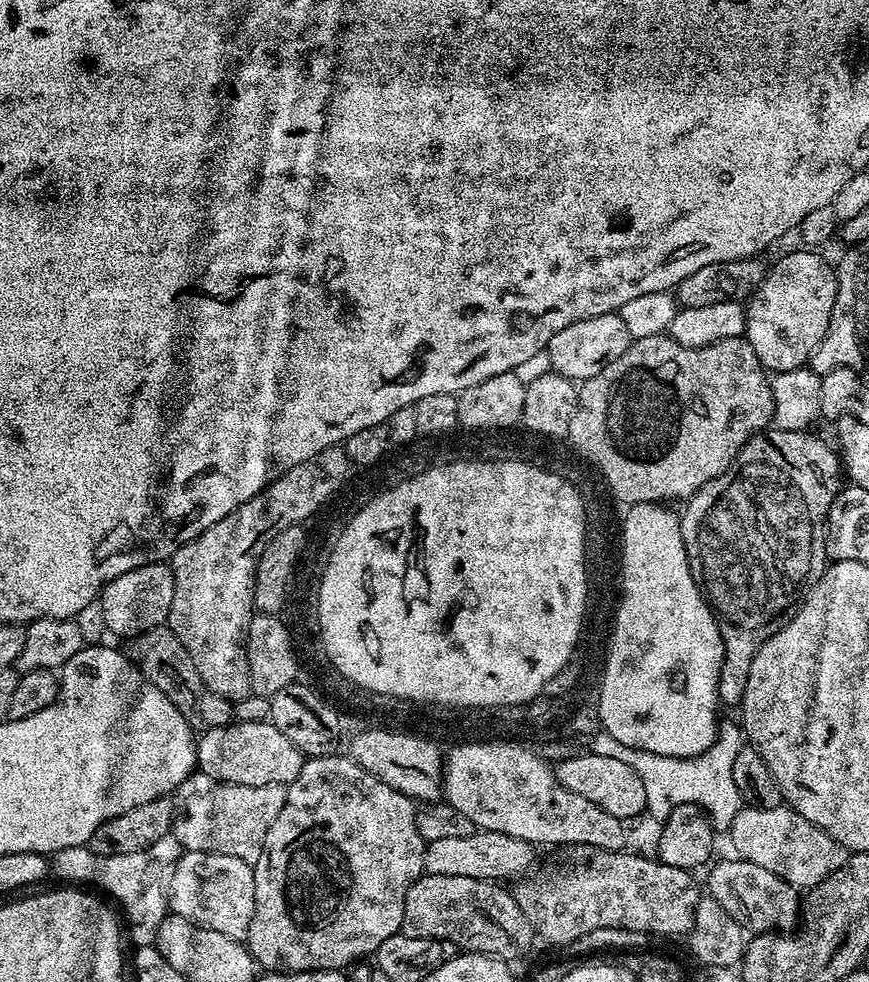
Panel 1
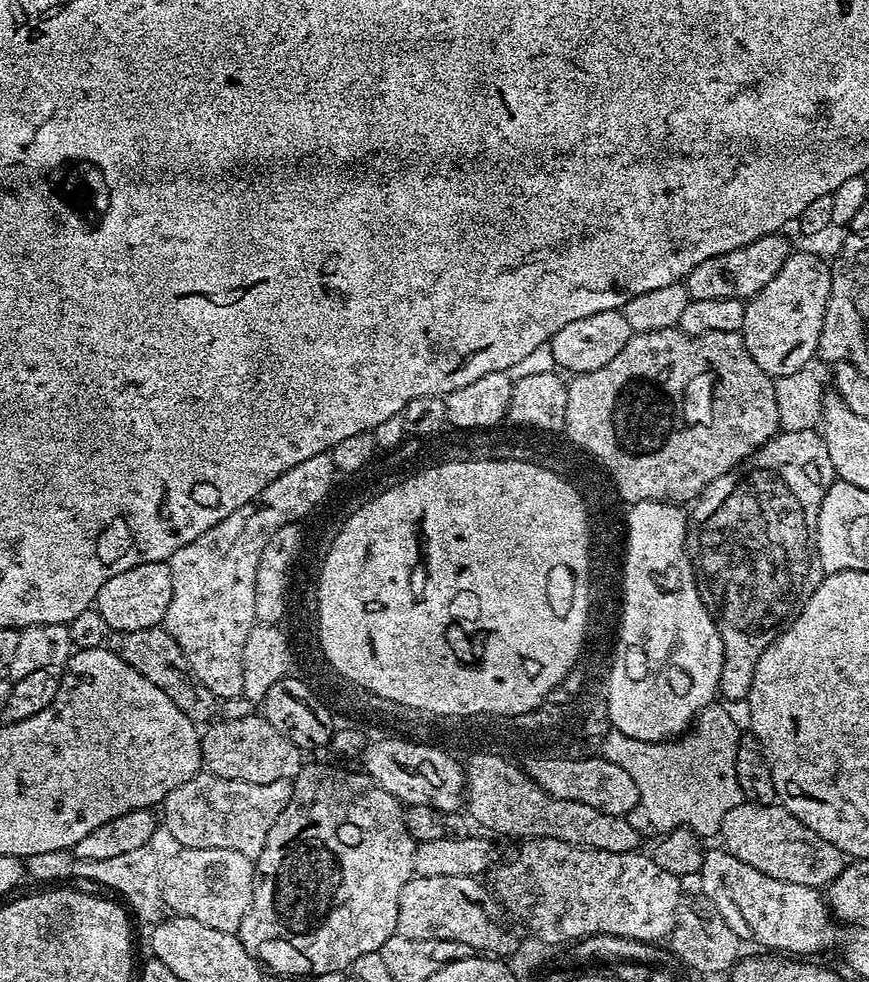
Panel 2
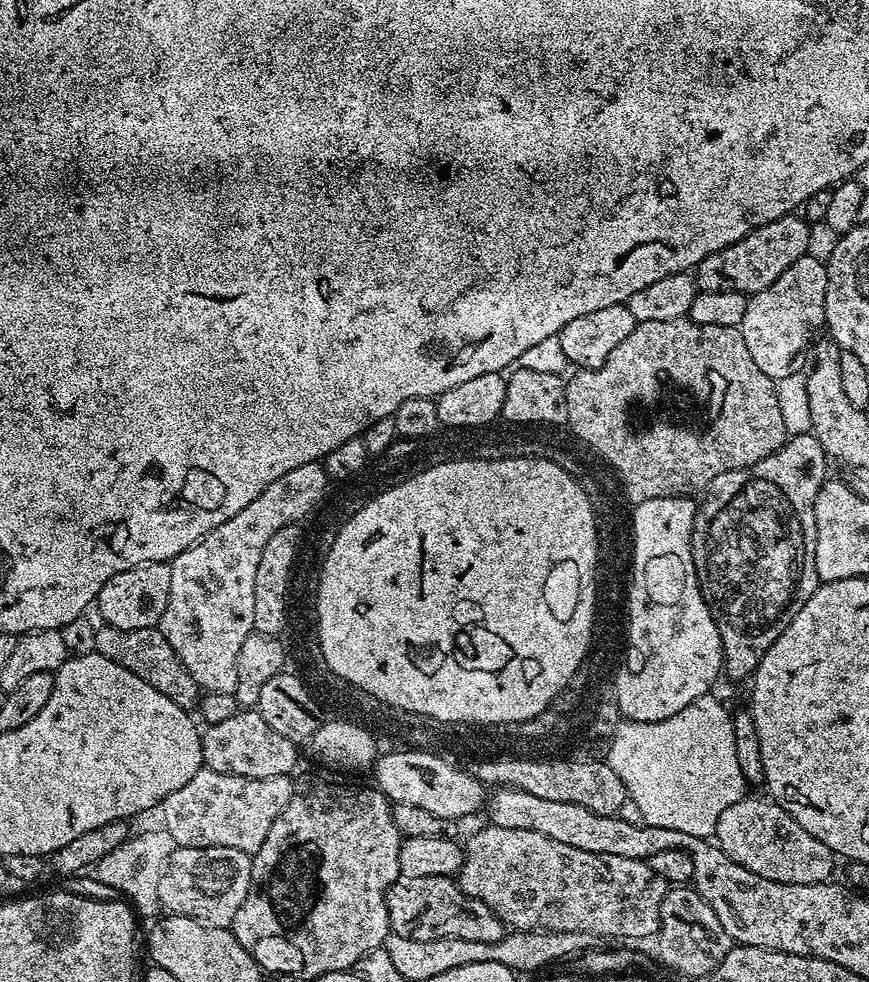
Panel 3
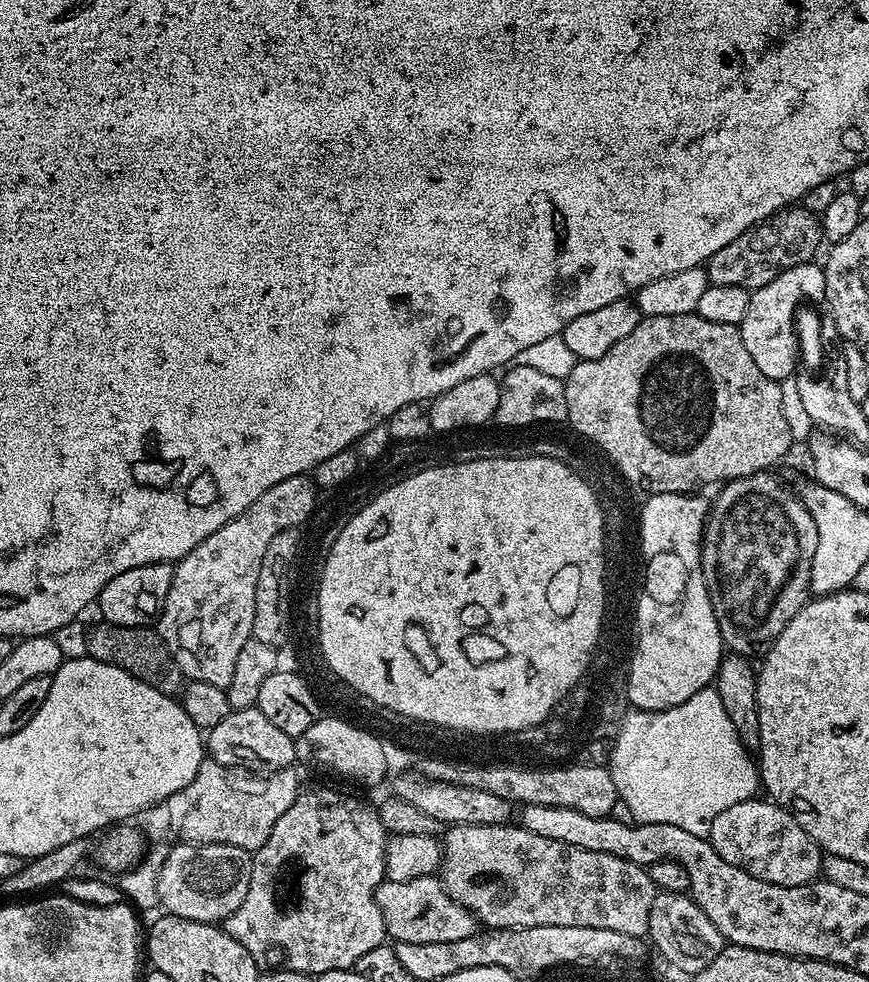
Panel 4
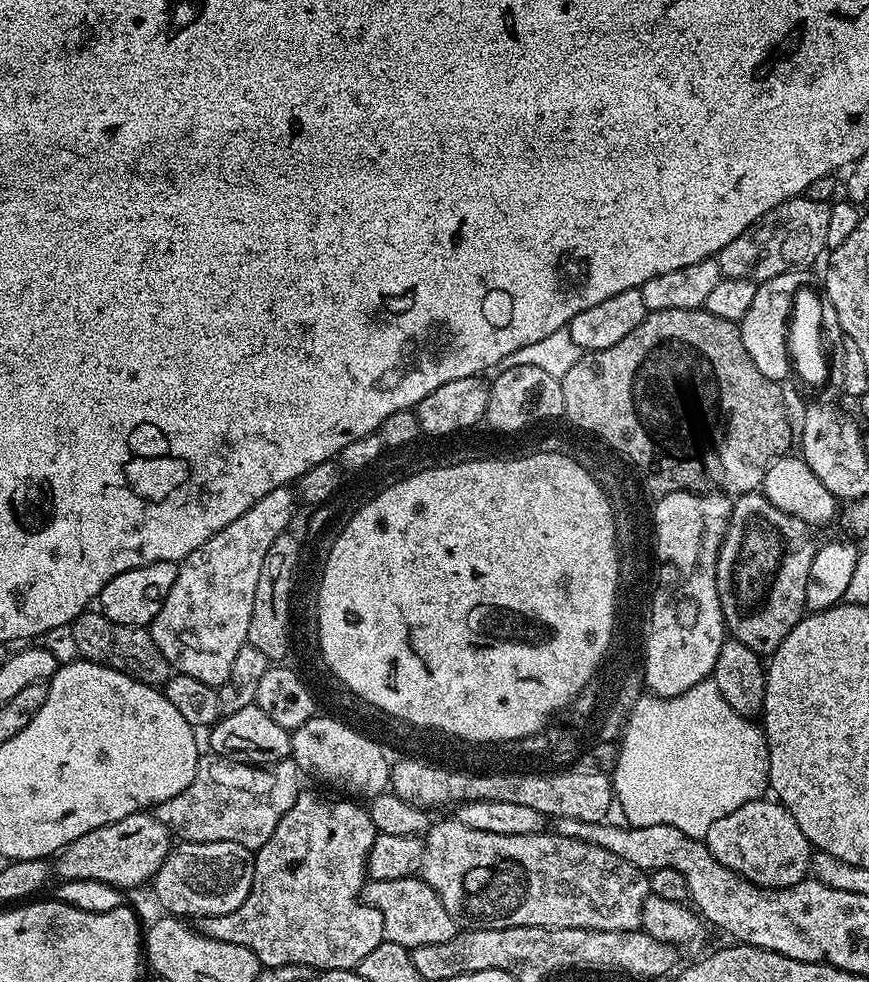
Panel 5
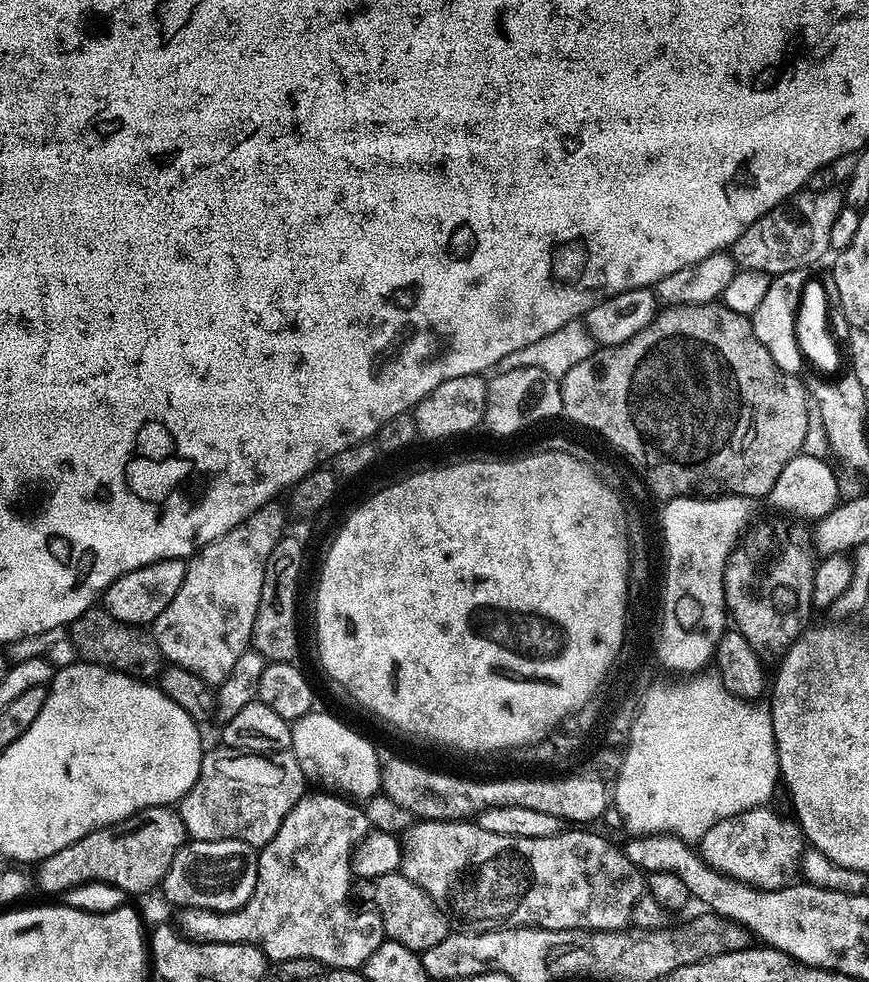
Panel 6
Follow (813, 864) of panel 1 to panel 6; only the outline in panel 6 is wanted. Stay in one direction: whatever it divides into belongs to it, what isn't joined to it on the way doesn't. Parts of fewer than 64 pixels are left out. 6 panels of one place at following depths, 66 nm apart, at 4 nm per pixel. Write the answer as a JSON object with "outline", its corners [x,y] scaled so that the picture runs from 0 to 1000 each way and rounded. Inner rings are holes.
{"outline":[[[884,821],[864,823],[817,841],[803,856],[807,875],[823,888],[838,892],[848,900],[862,900],[864,904],[883,908],[903,903],[917,891],[928,852],[919,839],[910,834],[901,835],[886,824]]]}

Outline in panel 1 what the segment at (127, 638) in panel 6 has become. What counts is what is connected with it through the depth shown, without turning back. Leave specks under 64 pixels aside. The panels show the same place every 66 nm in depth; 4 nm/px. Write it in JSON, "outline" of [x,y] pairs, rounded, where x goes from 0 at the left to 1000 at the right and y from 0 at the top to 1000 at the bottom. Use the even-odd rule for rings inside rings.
{"outline":[[[192,637],[174,640],[151,649],[146,656],[147,673],[157,677],[157,681],[174,697],[182,699],[182,703],[186,703],[186,707],[191,707],[191,711],[196,711],[196,715],[200,715],[200,719],[205,719],[209,731],[214,731],[214,735],[227,746],[241,745],[251,739],[268,736],[268,714],[246,707],[246,703],[242,703],[237,699],[237,695],[232,695],[219,666],[214,666],[214,658],[209,658],[209,654],[205,654],[205,650],[198,645],[197,640]]]}

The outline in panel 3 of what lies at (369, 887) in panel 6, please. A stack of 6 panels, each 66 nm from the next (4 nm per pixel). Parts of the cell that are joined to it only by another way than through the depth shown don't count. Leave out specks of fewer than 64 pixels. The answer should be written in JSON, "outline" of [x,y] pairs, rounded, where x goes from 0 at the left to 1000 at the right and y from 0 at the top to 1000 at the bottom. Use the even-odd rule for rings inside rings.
{"outline":[[[518,892],[461,894],[448,902],[444,910],[446,944],[450,952],[495,959],[499,955],[537,955],[540,959],[573,959],[582,952],[582,943],[550,914],[541,914]]]}

